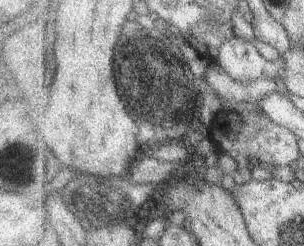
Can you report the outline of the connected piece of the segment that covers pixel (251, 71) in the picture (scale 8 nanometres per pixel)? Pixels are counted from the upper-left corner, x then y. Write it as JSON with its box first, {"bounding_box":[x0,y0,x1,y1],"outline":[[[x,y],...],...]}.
{"bounding_box":[215,36,284,83],"outline":[[[234,36],[223,43],[220,55],[215,59],[233,80],[244,83],[262,78],[284,78],[282,54],[274,61],[259,55],[259,50],[249,39]]]}

